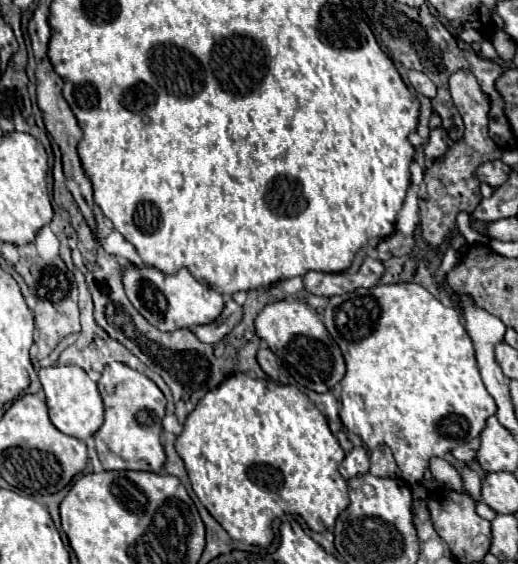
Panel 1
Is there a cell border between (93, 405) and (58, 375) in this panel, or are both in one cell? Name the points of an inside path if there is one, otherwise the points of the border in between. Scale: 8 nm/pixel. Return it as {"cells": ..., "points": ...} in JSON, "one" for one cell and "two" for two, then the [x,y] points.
{"cells":"one","points":[[77,391]]}

